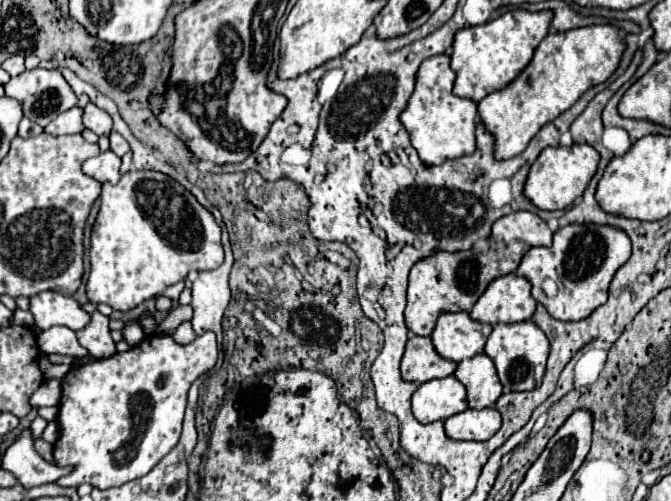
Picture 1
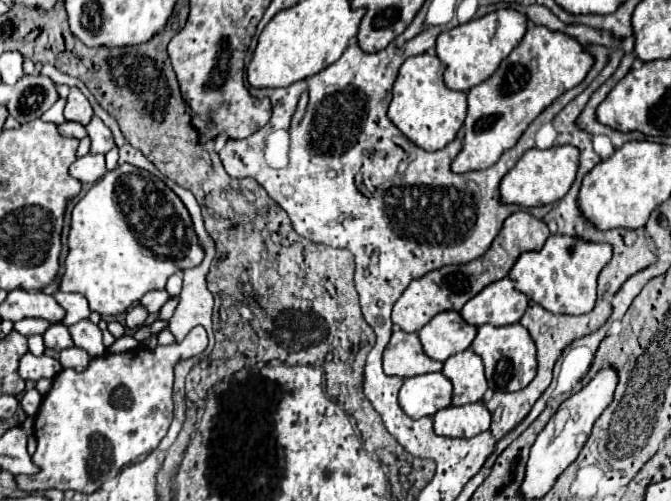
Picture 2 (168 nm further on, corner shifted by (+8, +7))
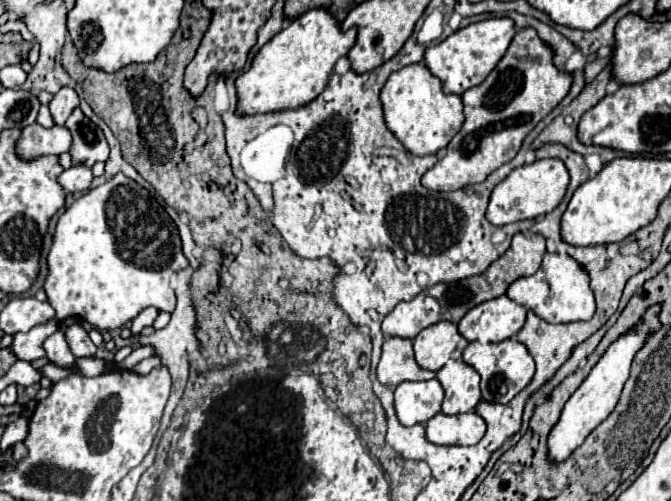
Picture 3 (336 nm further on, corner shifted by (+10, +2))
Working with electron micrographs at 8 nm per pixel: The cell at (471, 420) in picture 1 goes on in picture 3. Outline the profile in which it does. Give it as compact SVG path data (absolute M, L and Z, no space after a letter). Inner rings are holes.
M477 412L457 416L435 414L425 424L427 440L441 446L471 446L485 436L485 420Z

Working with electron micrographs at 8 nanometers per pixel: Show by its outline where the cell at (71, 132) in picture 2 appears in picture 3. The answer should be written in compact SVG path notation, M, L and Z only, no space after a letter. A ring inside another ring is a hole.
M37 122L23 128L21 136L15 144L17 156L21 160L37 160L41 156L59 156L63 152L69 150L69 130L65 130L63 126L51 126L51 128L43 128Z

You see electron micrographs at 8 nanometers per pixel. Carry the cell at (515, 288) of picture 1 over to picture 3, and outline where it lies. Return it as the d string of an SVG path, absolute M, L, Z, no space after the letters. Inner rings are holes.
M501 296L471 308L457 328L469 342L501 342L513 338L523 328L526 315L525 306Z

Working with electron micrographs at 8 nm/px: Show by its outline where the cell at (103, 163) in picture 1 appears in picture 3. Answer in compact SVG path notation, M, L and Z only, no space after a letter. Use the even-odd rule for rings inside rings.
M73 166L69 170L63 170L63 174L57 178L57 182L63 186L65 192L83 192L89 188L93 180L91 168L87 166Z

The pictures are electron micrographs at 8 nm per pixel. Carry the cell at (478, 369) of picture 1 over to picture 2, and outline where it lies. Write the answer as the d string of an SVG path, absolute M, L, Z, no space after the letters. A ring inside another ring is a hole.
M471 349L451 355L441 371L453 383L453 405L477 403L487 391L483 361Z

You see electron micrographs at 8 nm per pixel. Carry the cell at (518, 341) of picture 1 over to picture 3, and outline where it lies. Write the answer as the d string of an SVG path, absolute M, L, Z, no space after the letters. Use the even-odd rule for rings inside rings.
M509 338L501 344L471 342L463 350L463 360L479 372L479 376L481 376L481 396L483 396L485 402L507 404L513 396L517 396L531 382L531 378L535 374L535 362L533 362L531 354L515 338Z

